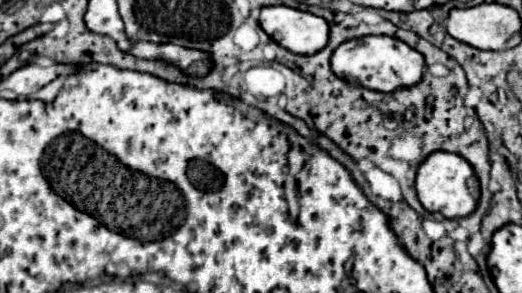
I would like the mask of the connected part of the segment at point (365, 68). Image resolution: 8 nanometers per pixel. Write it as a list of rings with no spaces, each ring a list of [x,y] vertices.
[[[367,35],[359,39],[349,39],[341,43],[331,55],[331,69],[339,79],[383,93],[391,93],[397,87],[415,85],[423,75],[423,67],[425,67],[425,59],[419,51],[387,35]]]

